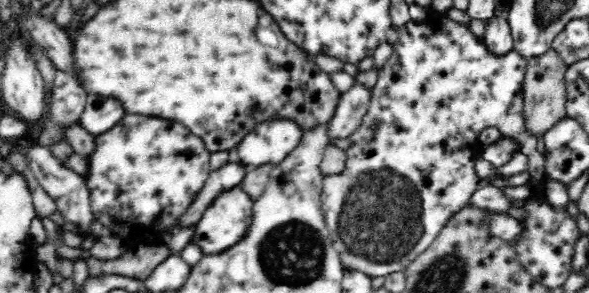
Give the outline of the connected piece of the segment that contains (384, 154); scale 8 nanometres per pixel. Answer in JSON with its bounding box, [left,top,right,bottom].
[321,20,544,277]

